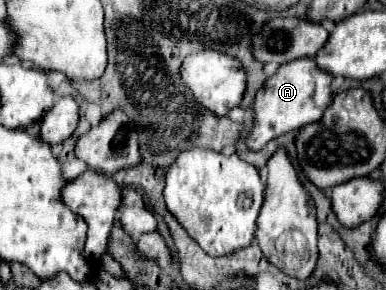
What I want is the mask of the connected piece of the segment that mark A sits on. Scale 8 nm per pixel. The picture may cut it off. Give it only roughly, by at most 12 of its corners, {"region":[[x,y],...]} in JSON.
{"region":[[295,59],[255,93],[249,151],[317,123],[331,75]]}

